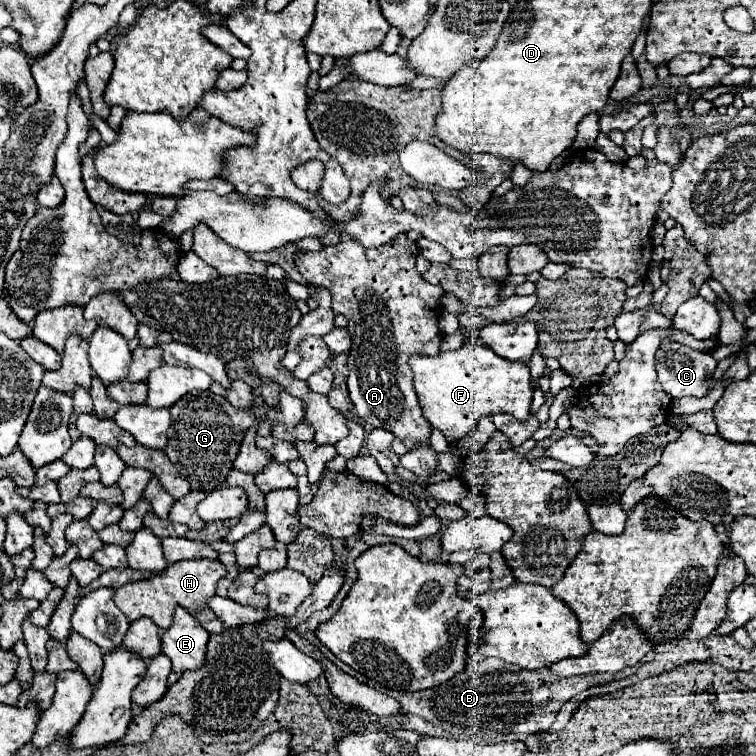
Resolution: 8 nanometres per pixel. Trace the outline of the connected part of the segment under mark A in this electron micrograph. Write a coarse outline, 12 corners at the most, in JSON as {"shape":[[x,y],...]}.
{"shape":[[404,233],[296,255],[348,317],[356,413],[430,441],[408,357],[438,355],[444,291]]}

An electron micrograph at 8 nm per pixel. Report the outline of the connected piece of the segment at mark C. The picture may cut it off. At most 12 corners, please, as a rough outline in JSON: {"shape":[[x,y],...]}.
{"shape":[[674,341],[660,347],[658,381],[672,399],[706,395],[716,361]]}

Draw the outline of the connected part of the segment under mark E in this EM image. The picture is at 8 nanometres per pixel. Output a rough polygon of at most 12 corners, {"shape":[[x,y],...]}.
{"shape":[[176,607],[162,635],[174,673],[206,659],[208,631]]}

